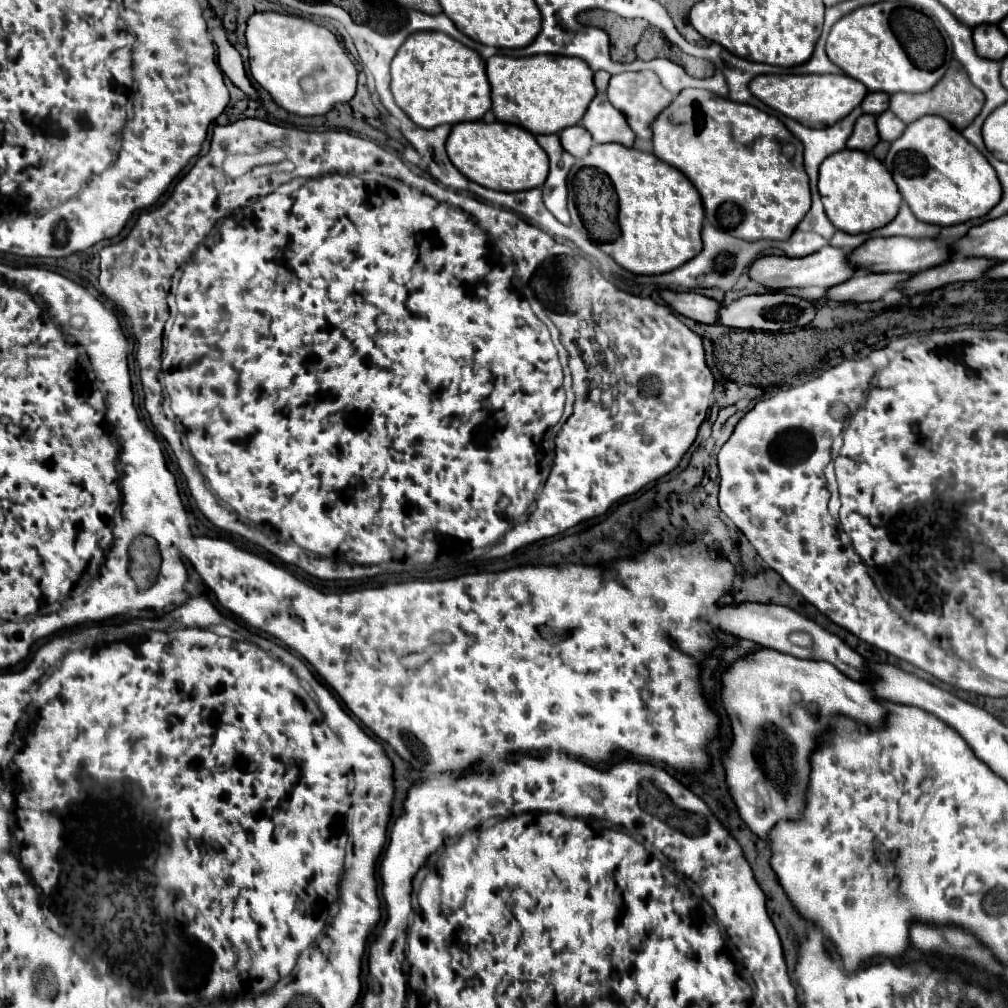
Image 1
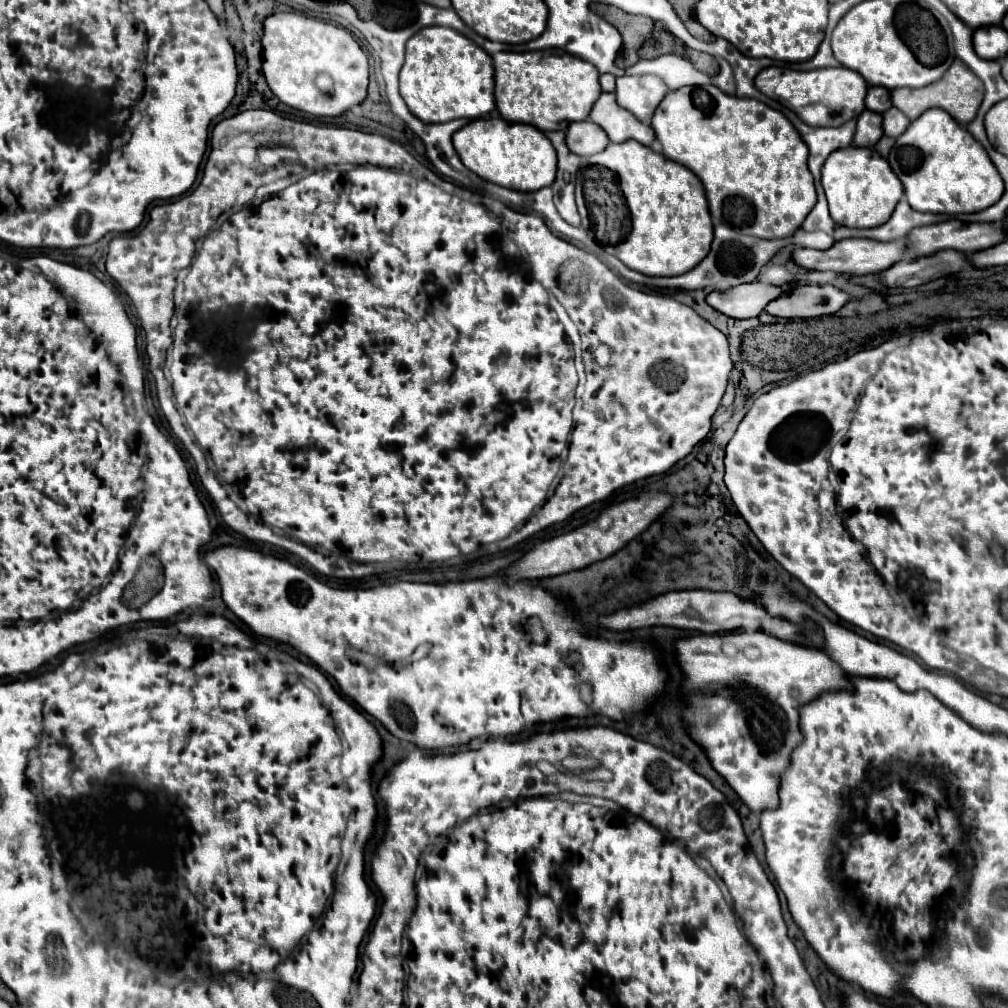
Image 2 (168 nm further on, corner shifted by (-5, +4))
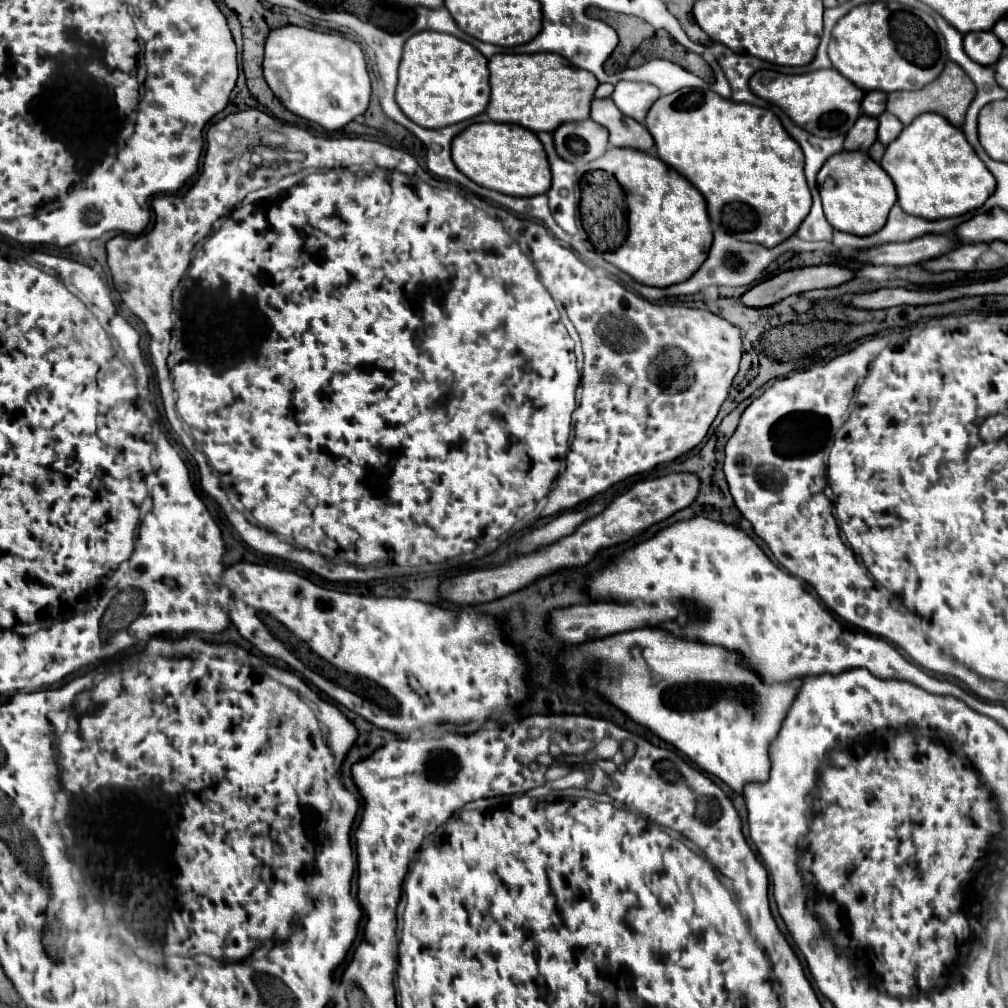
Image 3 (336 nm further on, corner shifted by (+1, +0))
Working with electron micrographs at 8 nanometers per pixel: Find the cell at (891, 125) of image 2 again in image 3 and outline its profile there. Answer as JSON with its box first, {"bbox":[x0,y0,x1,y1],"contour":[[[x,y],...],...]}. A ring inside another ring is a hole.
{"bbox":[877,112,903,144],"contour":[[[883,112],[881,116],[879,116],[879,130],[877,130],[877,140],[881,142],[881,144],[889,144],[889,142],[893,142],[899,134],[901,134],[901,130],[903,130],[903,124],[899,122],[899,118],[895,118],[891,112]]]}

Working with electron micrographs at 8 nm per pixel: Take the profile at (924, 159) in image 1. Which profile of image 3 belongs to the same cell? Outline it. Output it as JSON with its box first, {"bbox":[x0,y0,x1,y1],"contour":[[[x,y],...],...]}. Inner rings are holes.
{"bbox":[881,112,995,220],"contour":[[[925,112],[917,116],[909,126],[903,128],[899,138],[895,138],[887,146],[887,152],[881,160],[881,168],[895,182],[899,206],[907,214],[919,216],[925,220],[939,220],[939,218],[953,218],[953,216],[967,214],[983,206],[983,202],[995,192],[995,178],[991,178],[991,172],[987,170],[987,166],[979,162],[979,156],[975,154],[975,150],[971,150],[971,144],[965,140],[965,134],[953,124],[949,124],[941,114],[935,114],[935,112]]]}

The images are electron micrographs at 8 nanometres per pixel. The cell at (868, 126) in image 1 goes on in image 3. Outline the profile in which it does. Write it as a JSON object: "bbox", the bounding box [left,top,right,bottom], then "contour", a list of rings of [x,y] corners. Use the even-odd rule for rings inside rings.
{"bbox":[845,116,877,152],"contour":[[[861,116],[855,126],[847,132],[845,138],[845,150],[859,150],[859,152],[867,152],[873,142],[877,140],[877,118],[871,116]]]}

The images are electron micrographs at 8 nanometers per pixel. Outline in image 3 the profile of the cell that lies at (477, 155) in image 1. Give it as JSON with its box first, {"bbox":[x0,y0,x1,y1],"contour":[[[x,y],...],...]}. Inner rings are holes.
{"bbox":[451,124,551,196],"contour":[[[471,124],[457,134],[451,146],[455,166],[473,182],[483,188],[493,188],[509,196],[535,196],[545,194],[551,186],[551,172],[543,144],[531,130],[509,124]]]}

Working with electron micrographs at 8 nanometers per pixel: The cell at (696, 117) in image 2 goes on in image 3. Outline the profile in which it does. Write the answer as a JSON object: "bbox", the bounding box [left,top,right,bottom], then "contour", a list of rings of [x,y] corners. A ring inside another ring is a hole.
{"bbox":[645,88,811,246],"contour":[[[681,88],[673,94],[661,96],[651,106],[645,126],[655,140],[659,158],[703,194],[715,230],[725,230],[743,242],[771,242],[763,246],[777,246],[793,236],[809,214],[811,192],[803,174],[803,152],[771,110],[721,98],[711,90]]]}

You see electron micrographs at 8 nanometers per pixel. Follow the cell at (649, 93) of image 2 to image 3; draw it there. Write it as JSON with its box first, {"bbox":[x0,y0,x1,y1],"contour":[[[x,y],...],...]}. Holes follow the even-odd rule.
{"bbox":[611,80,661,122],"contour":[[[621,80],[615,86],[615,92],[611,94],[615,106],[629,118],[635,118],[637,122],[643,122],[647,116],[647,110],[653,106],[653,102],[661,96],[661,92],[651,84],[641,82],[627,82]]]}

